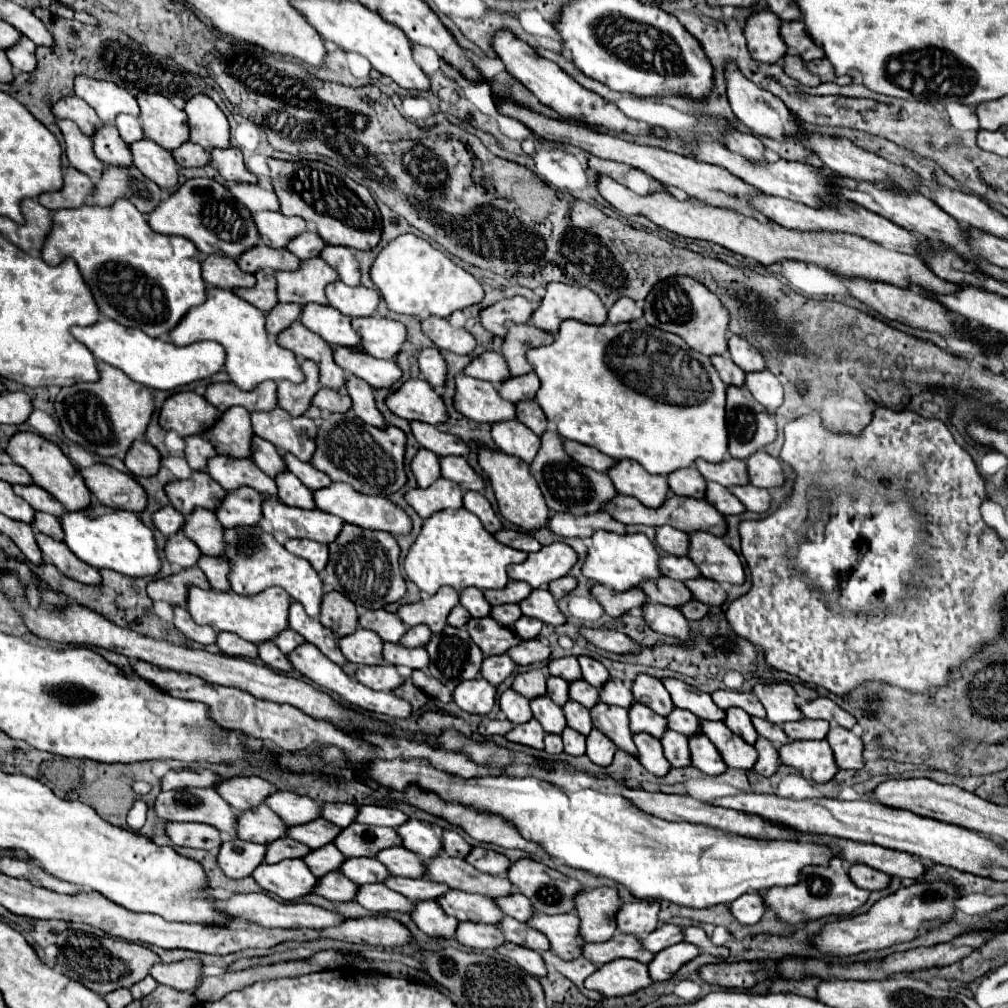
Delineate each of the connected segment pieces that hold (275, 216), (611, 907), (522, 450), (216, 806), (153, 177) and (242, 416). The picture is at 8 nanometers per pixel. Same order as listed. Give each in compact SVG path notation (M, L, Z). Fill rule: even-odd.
M274 211L254 213L254 223L260 231L260 241L272 249L284 249L292 239L308 231L308 223L298 217L286 217Z
M614 887L582 891L582 895L576 897L582 939L588 943L608 941L616 931L616 913L620 905L620 895Z
M516 419L492 425L492 439L502 453L514 455L526 463L532 463L540 449L540 437L530 433L530 429Z
M174 789L158 795L154 809L164 821L206 823L236 837L238 813L216 793L216 789Z
M150 139L136 141L136 145L130 145L130 149L134 155L134 165L158 187L172 189L178 185L180 165L174 161L172 153L158 149L158 145L154 145Z
M242 407L228 409L214 429L208 429L204 437L214 445L218 455L230 457L252 457L252 423L250 413Z

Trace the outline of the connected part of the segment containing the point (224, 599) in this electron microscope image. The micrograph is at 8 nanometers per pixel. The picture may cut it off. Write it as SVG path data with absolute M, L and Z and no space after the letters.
M190 587L186 609L190 611L192 619L198 625L210 625L214 631L230 631L250 643L262 643L262 641L274 641L278 633L288 629L290 601L292 601L290 595L280 587L270 587L264 593L258 593L254 597L242 597L234 591L222 593L214 589L204 591L198 587Z

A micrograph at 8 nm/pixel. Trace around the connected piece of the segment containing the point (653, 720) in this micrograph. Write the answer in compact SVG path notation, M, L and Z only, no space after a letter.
M634 703L630 709L630 729L634 733L648 733L656 739L662 739L664 731L668 729L668 723L664 717L658 717L656 713L650 713L650 709L646 709L644 705Z

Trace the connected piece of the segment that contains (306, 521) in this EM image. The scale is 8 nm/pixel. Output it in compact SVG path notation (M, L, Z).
M270 497L264 499L262 509L264 509L264 517L272 523L272 527L288 533L288 537L298 537L298 539L304 537L318 543L326 543L326 545L338 537L344 525L340 517L322 513L320 509L314 509L314 511L294 509Z

